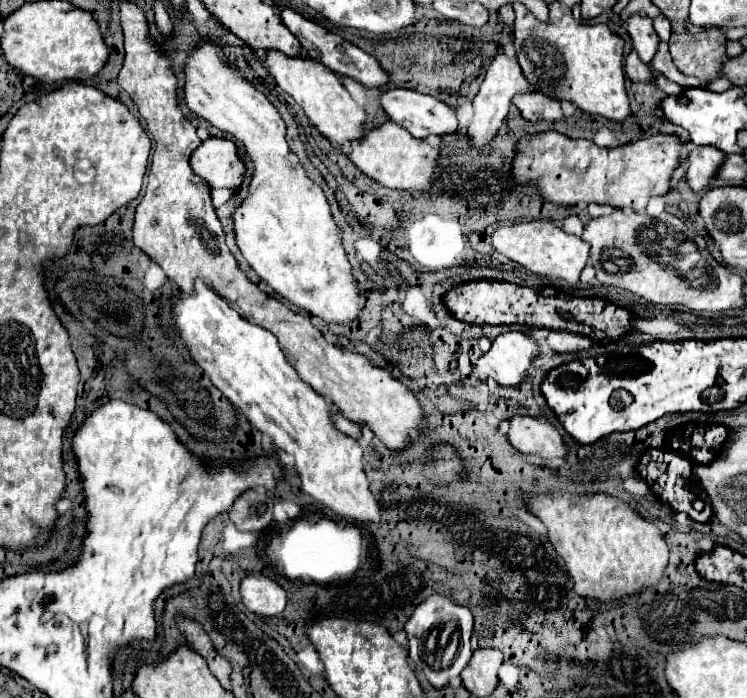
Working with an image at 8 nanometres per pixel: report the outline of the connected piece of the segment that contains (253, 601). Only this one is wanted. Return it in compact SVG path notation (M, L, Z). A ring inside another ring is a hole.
M262 573L246 575L240 583L242 603L260 617L280 615L286 605L284 589L270 577Z

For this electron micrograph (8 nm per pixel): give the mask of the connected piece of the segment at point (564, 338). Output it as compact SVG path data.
M552 331L548 337L548 345L558 353L576 353L594 347L594 343L588 337L568 331Z

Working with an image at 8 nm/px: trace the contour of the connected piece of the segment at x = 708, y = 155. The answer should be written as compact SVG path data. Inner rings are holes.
M698 147L688 155L690 167L686 171L686 179L694 193L700 193L710 185L710 181L714 181L718 167L722 167L722 159L726 157L716 147Z

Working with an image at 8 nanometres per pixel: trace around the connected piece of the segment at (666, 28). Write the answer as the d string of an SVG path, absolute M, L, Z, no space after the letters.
M658 15L654 19L654 29L656 29L656 33L658 33L658 37L662 41L668 41L670 39L670 21L664 15Z

